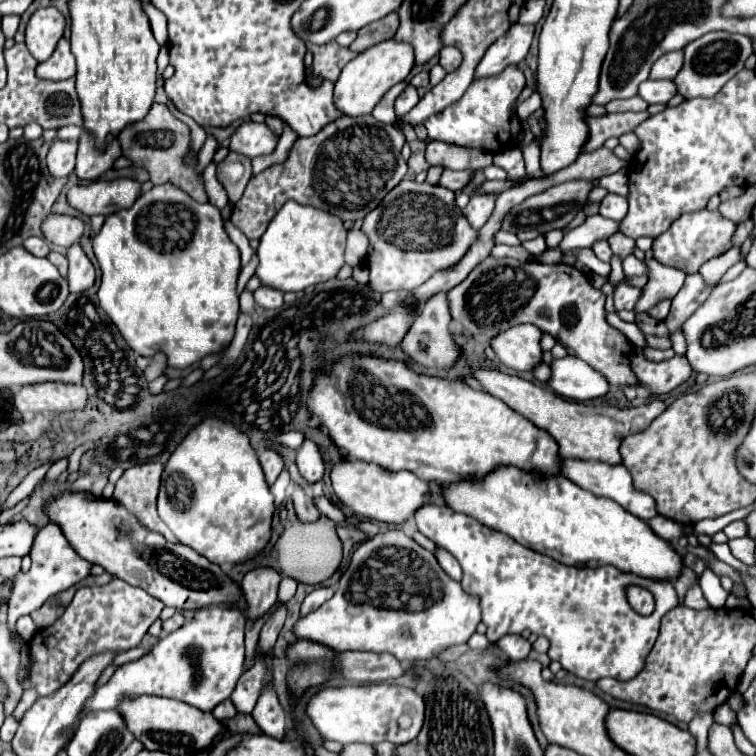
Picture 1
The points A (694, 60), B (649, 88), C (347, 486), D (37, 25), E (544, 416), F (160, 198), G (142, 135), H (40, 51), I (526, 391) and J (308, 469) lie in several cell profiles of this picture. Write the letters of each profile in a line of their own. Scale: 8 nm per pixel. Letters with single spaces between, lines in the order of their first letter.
A
B
C
D H
E I
F
G
J

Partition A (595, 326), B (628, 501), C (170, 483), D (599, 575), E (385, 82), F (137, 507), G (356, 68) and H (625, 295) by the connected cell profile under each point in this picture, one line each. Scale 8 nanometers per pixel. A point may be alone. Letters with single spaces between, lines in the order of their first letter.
A
B
C
D
E G
F
H

